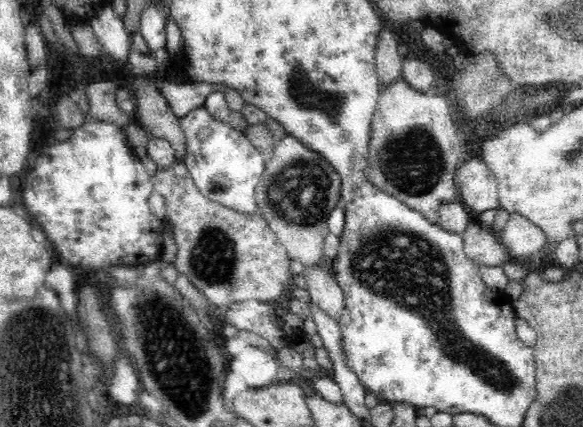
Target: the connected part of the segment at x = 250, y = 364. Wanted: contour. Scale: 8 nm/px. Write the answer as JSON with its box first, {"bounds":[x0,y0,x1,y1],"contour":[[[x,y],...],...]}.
{"bounds":[231,347,277,389],"contour":[[[245,347],[241,355],[231,361],[231,371],[241,375],[249,389],[265,389],[277,385],[277,363],[275,351]]]}

